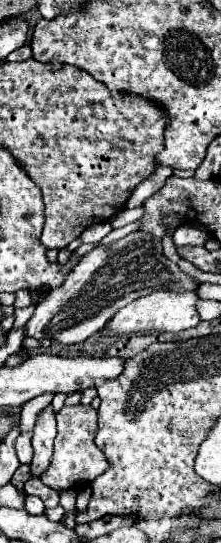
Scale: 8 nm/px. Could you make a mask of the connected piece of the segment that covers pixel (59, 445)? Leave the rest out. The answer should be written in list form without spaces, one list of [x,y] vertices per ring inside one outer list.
[[[63,406],[57,412],[57,438],[55,438],[55,452],[53,464],[43,474],[43,484],[53,490],[79,490],[91,484],[97,476],[101,476],[111,464],[105,458],[103,450],[95,444],[97,434],[97,410],[93,406]]]

